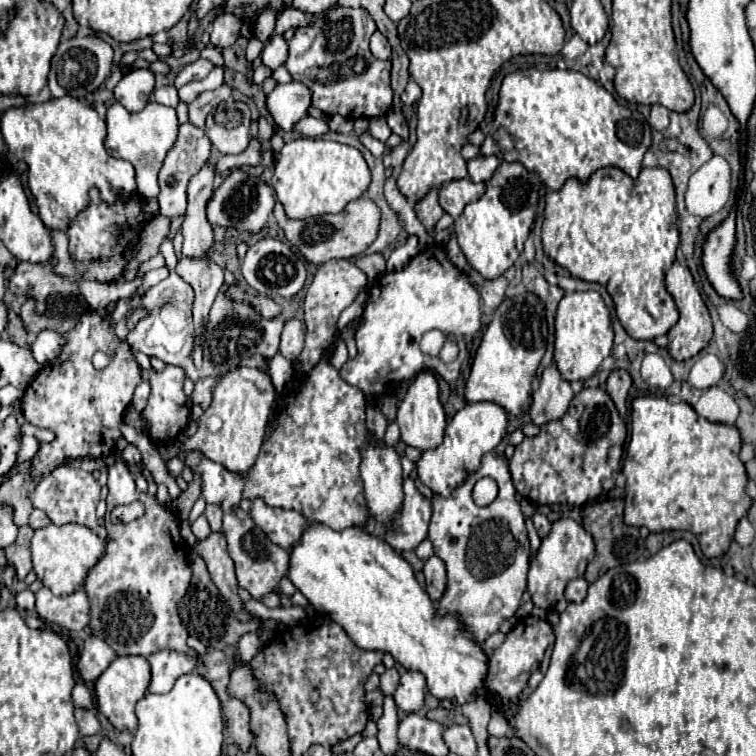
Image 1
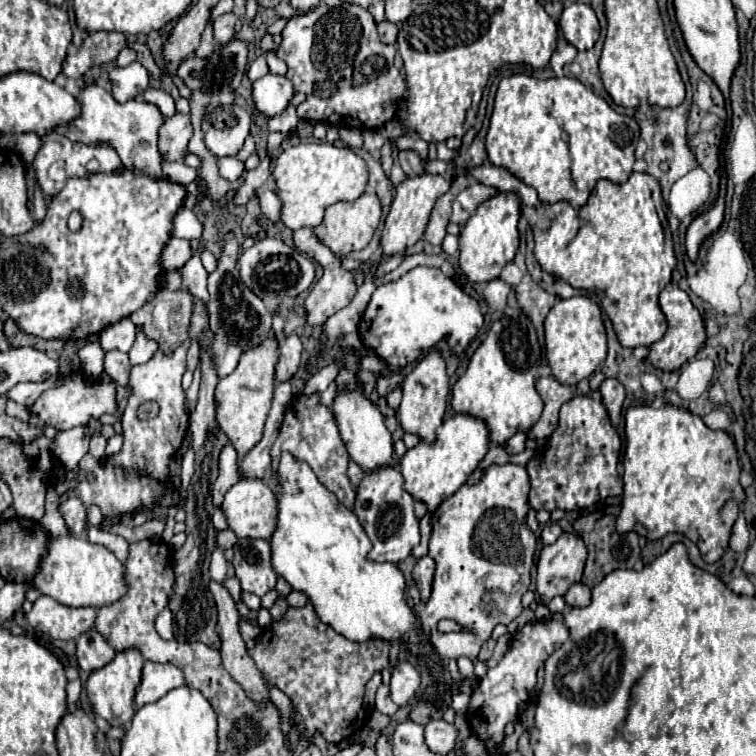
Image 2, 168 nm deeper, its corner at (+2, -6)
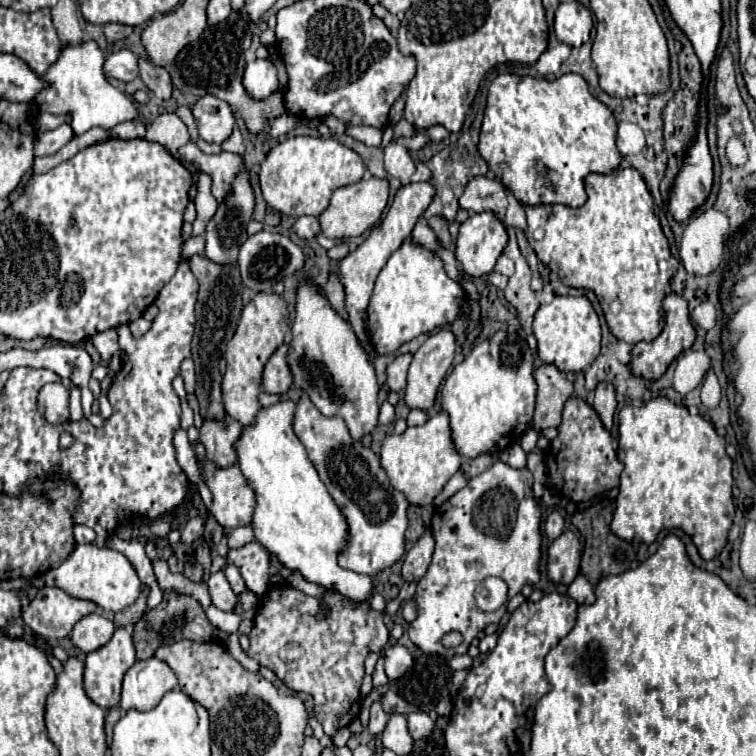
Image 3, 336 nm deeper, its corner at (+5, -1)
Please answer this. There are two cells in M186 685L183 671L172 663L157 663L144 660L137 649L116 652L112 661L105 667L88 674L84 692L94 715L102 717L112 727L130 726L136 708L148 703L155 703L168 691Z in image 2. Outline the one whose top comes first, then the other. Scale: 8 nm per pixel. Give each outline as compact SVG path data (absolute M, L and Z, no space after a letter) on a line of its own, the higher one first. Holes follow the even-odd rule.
M137 649L116 652L112 661L105 667L88 674L84 692L92 707L94 715L102 717L112 727L130 726L132 716L135 716L135 695L139 688L140 679L143 674L144 659Z
M144 660L143 674L135 695L136 708L155 703L168 691L186 685L183 671L172 663Z

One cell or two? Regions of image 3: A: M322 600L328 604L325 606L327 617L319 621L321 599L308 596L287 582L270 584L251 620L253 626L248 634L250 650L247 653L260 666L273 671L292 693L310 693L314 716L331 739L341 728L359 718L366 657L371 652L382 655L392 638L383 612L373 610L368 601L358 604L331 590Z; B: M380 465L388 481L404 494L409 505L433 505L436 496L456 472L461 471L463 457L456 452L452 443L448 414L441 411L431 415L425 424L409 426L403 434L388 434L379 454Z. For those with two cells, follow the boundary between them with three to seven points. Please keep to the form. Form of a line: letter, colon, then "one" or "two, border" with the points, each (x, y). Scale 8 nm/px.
A: one
B: one

